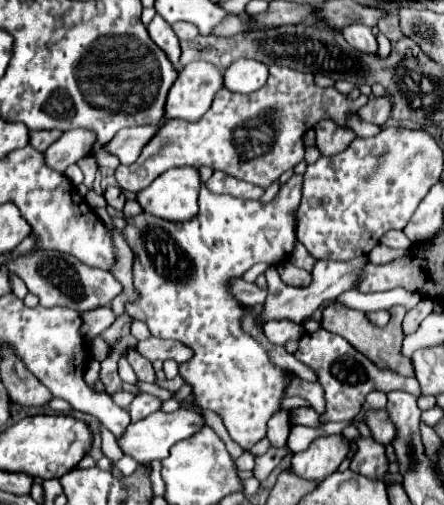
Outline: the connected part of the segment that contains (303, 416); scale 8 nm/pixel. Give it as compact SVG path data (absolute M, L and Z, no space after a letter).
M295 407L291 409L289 413L293 413L293 425L301 423L301 425L313 425L313 427L319 427L319 415L315 413L313 407Z

